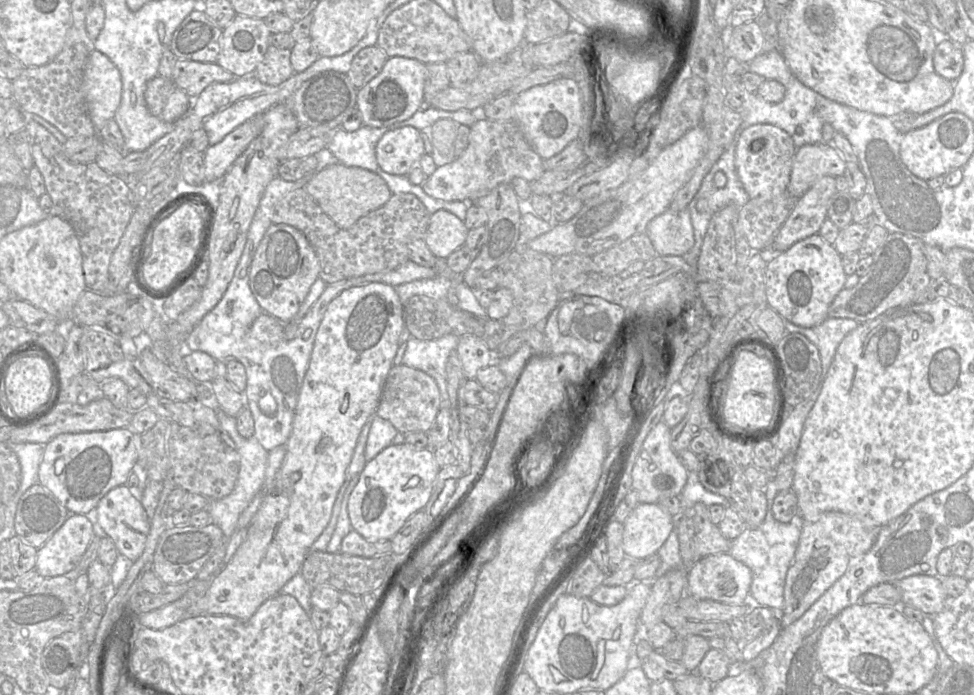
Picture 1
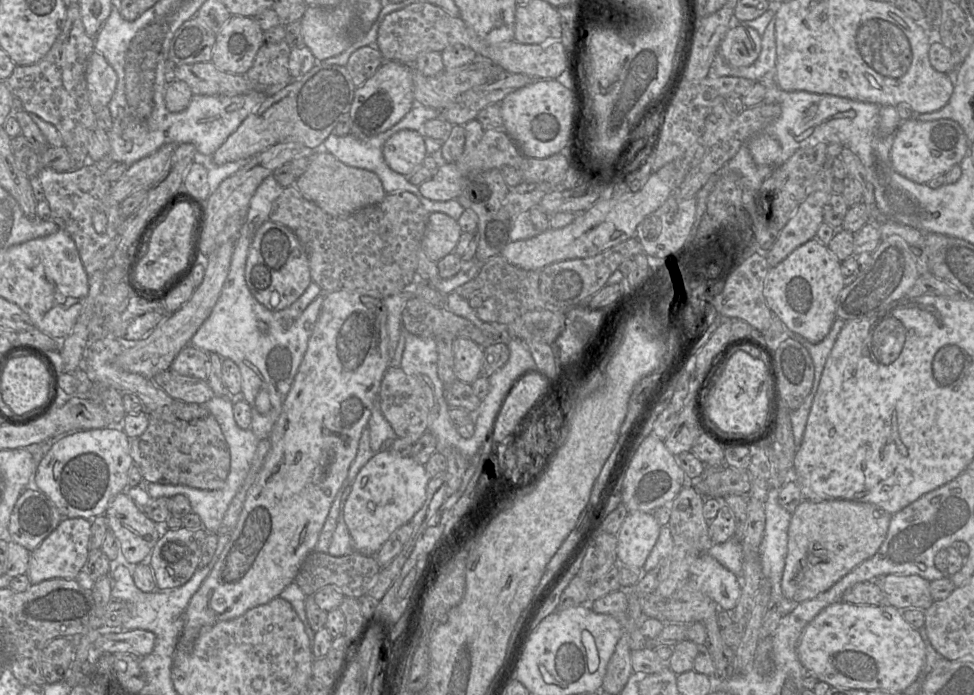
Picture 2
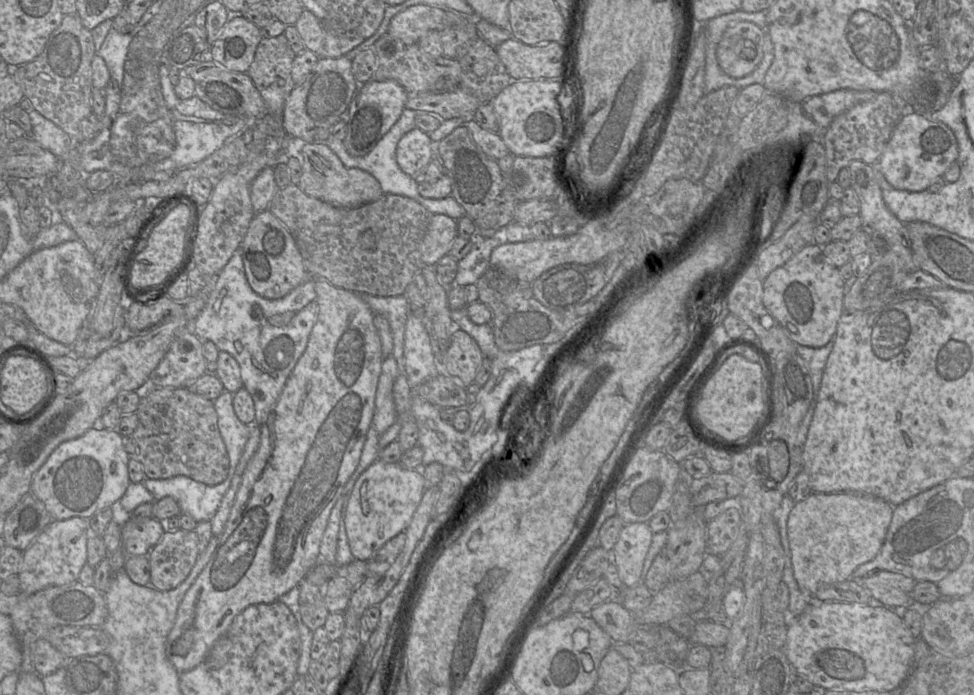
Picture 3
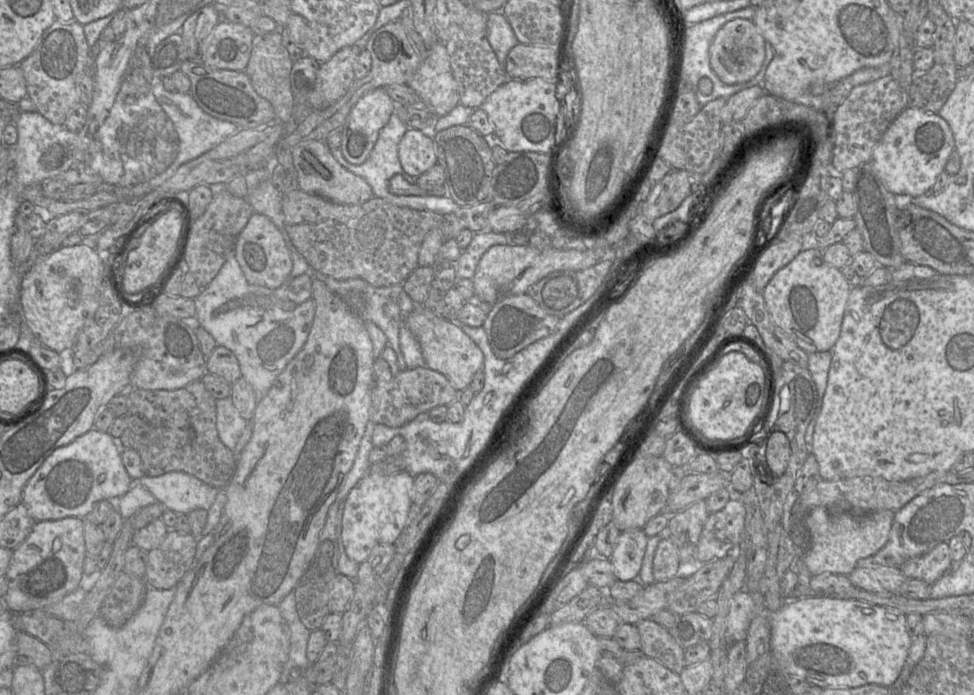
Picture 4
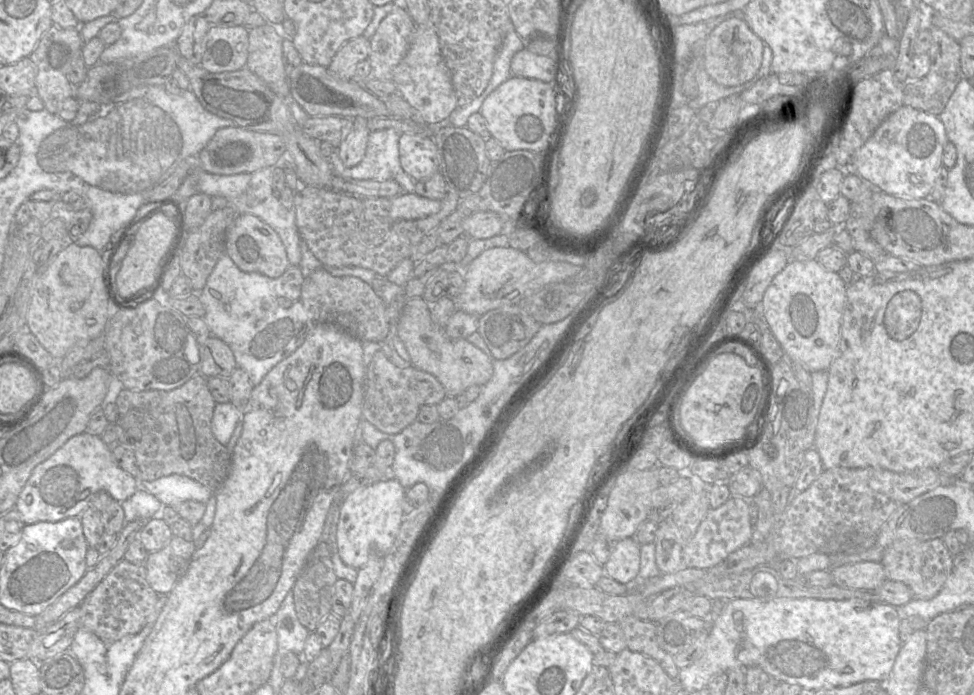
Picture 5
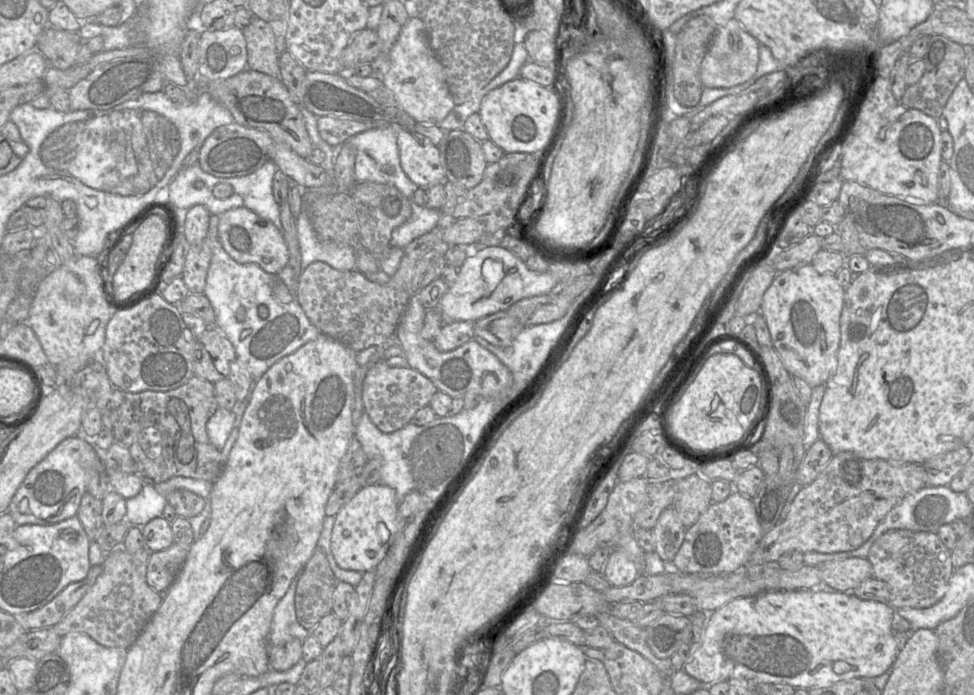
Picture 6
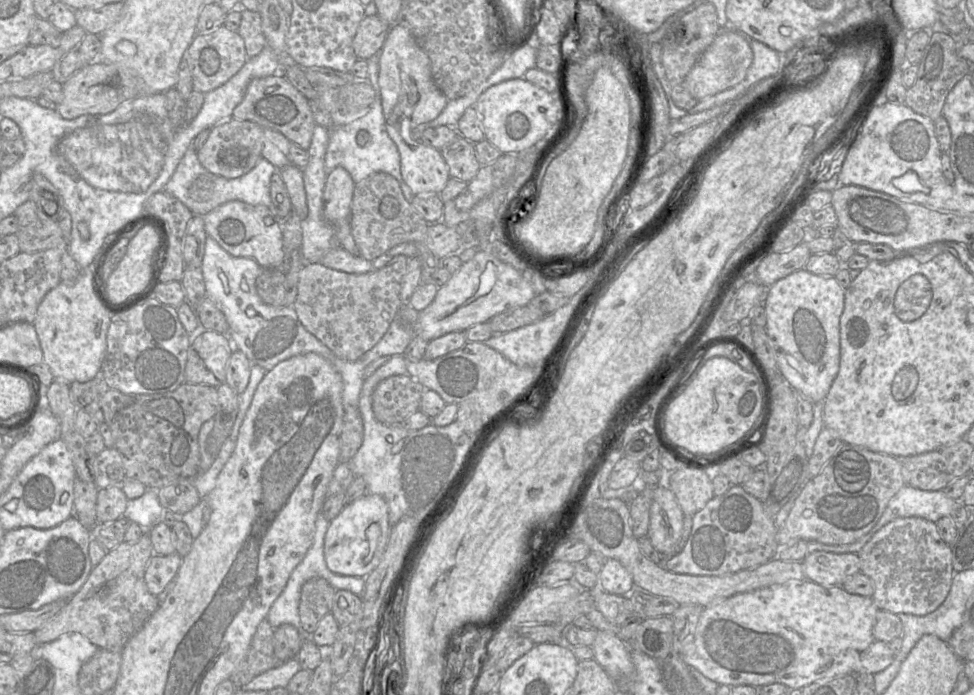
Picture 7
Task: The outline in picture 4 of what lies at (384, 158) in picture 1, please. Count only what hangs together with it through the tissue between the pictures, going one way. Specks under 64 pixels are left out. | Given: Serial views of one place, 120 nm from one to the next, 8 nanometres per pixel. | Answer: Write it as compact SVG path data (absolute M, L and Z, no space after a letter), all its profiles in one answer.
M408 129L399 143L399 160L404 171L419 177L437 164L433 138L420 130Z

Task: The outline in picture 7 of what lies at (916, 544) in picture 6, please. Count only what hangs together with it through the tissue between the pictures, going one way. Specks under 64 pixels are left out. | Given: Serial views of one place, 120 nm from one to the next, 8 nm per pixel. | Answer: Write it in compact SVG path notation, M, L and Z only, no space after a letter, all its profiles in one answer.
M897 518L875 533L857 554L860 572L874 581L872 599L880 610L924 616L935 611L948 596L954 575L952 552L932 521Z

